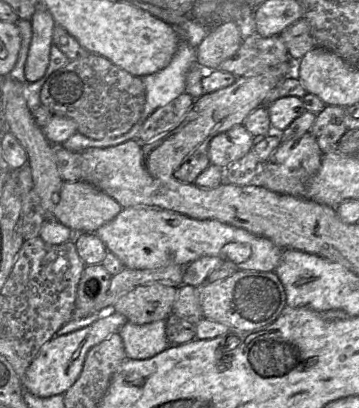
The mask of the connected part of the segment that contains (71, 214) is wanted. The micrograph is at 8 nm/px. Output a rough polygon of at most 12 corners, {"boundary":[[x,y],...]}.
{"boundary":[[85,181],[64,182],[53,216],[95,233],[123,207]]}

